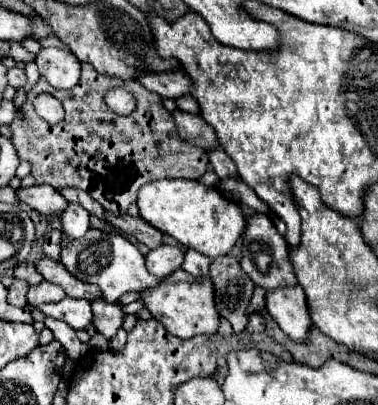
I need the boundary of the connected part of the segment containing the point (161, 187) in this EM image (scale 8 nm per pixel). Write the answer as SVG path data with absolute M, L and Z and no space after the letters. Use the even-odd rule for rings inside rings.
M157 180L141 186L137 194L139 214L159 232L173 236L179 244L193 248L209 258L225 256L235 246L245 228L245 216L241 208L225 200L215 188L209 188L197 180Z

